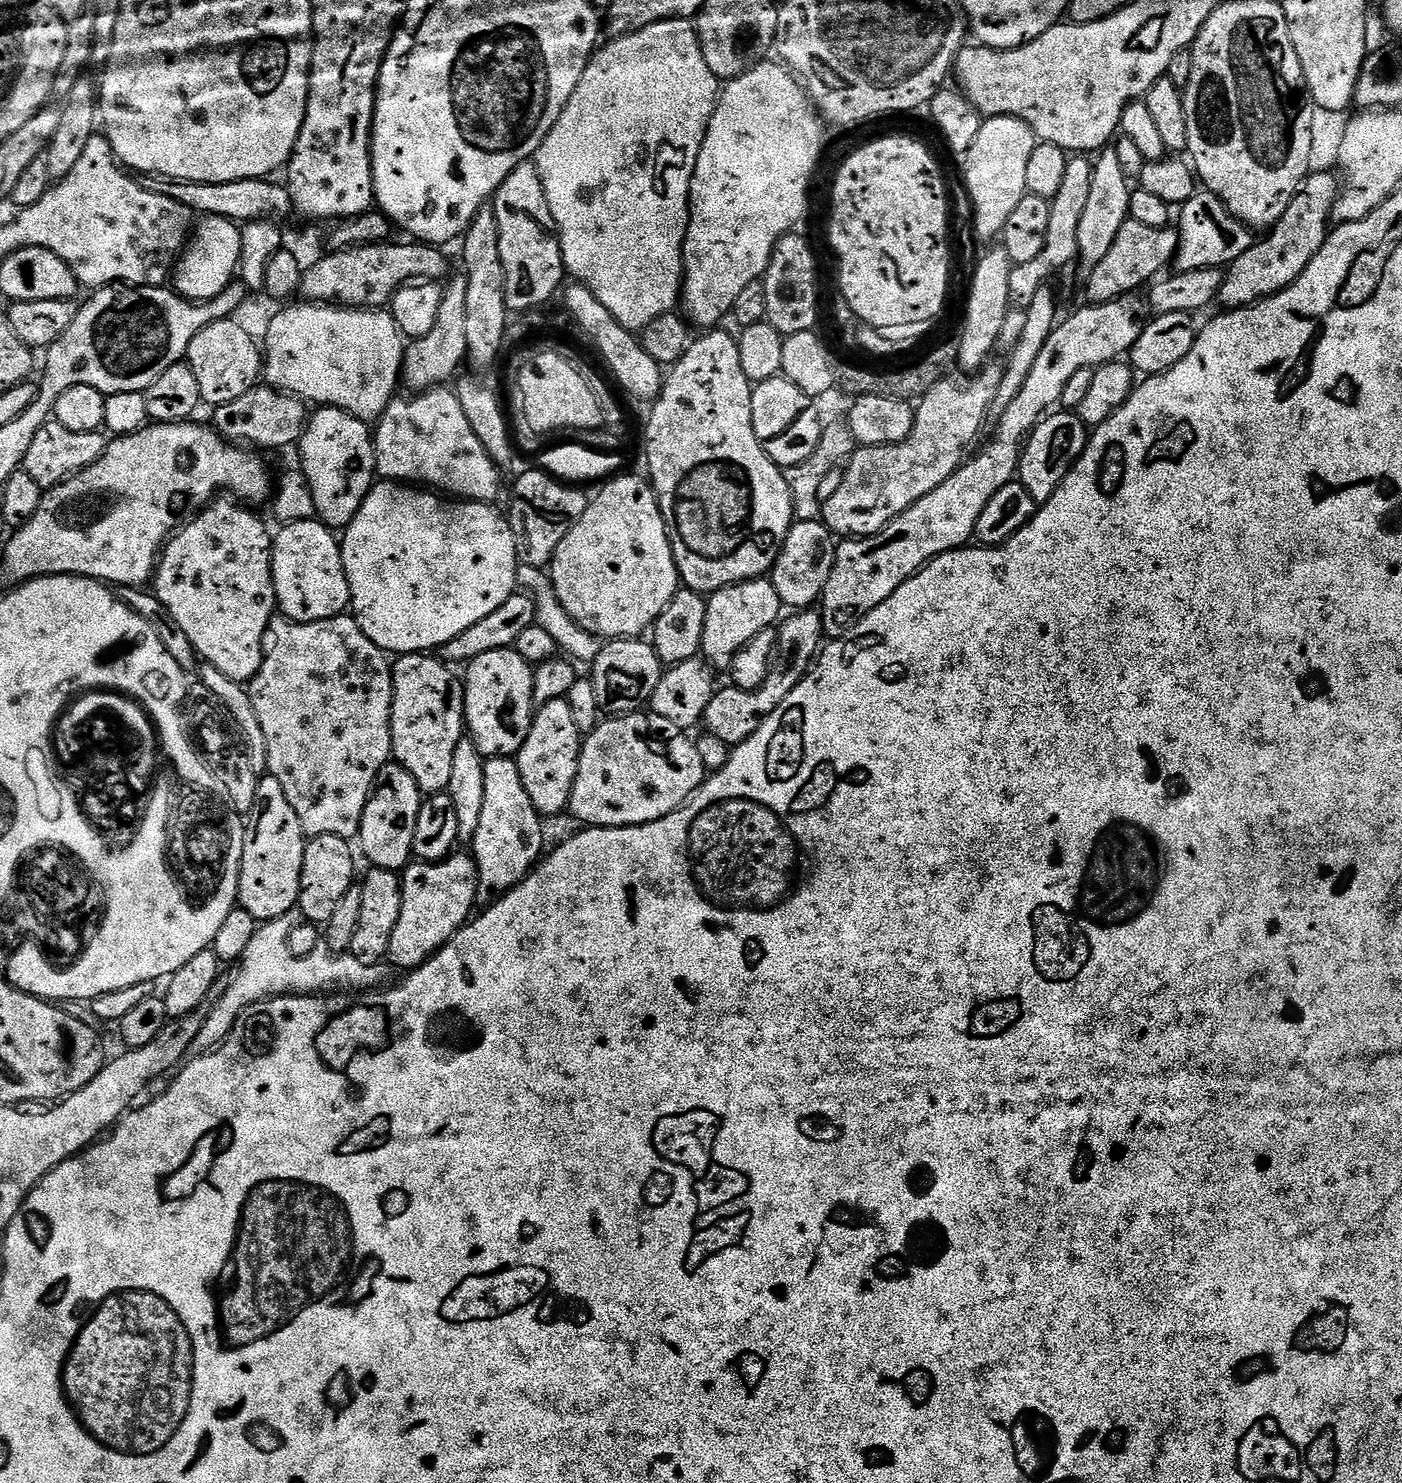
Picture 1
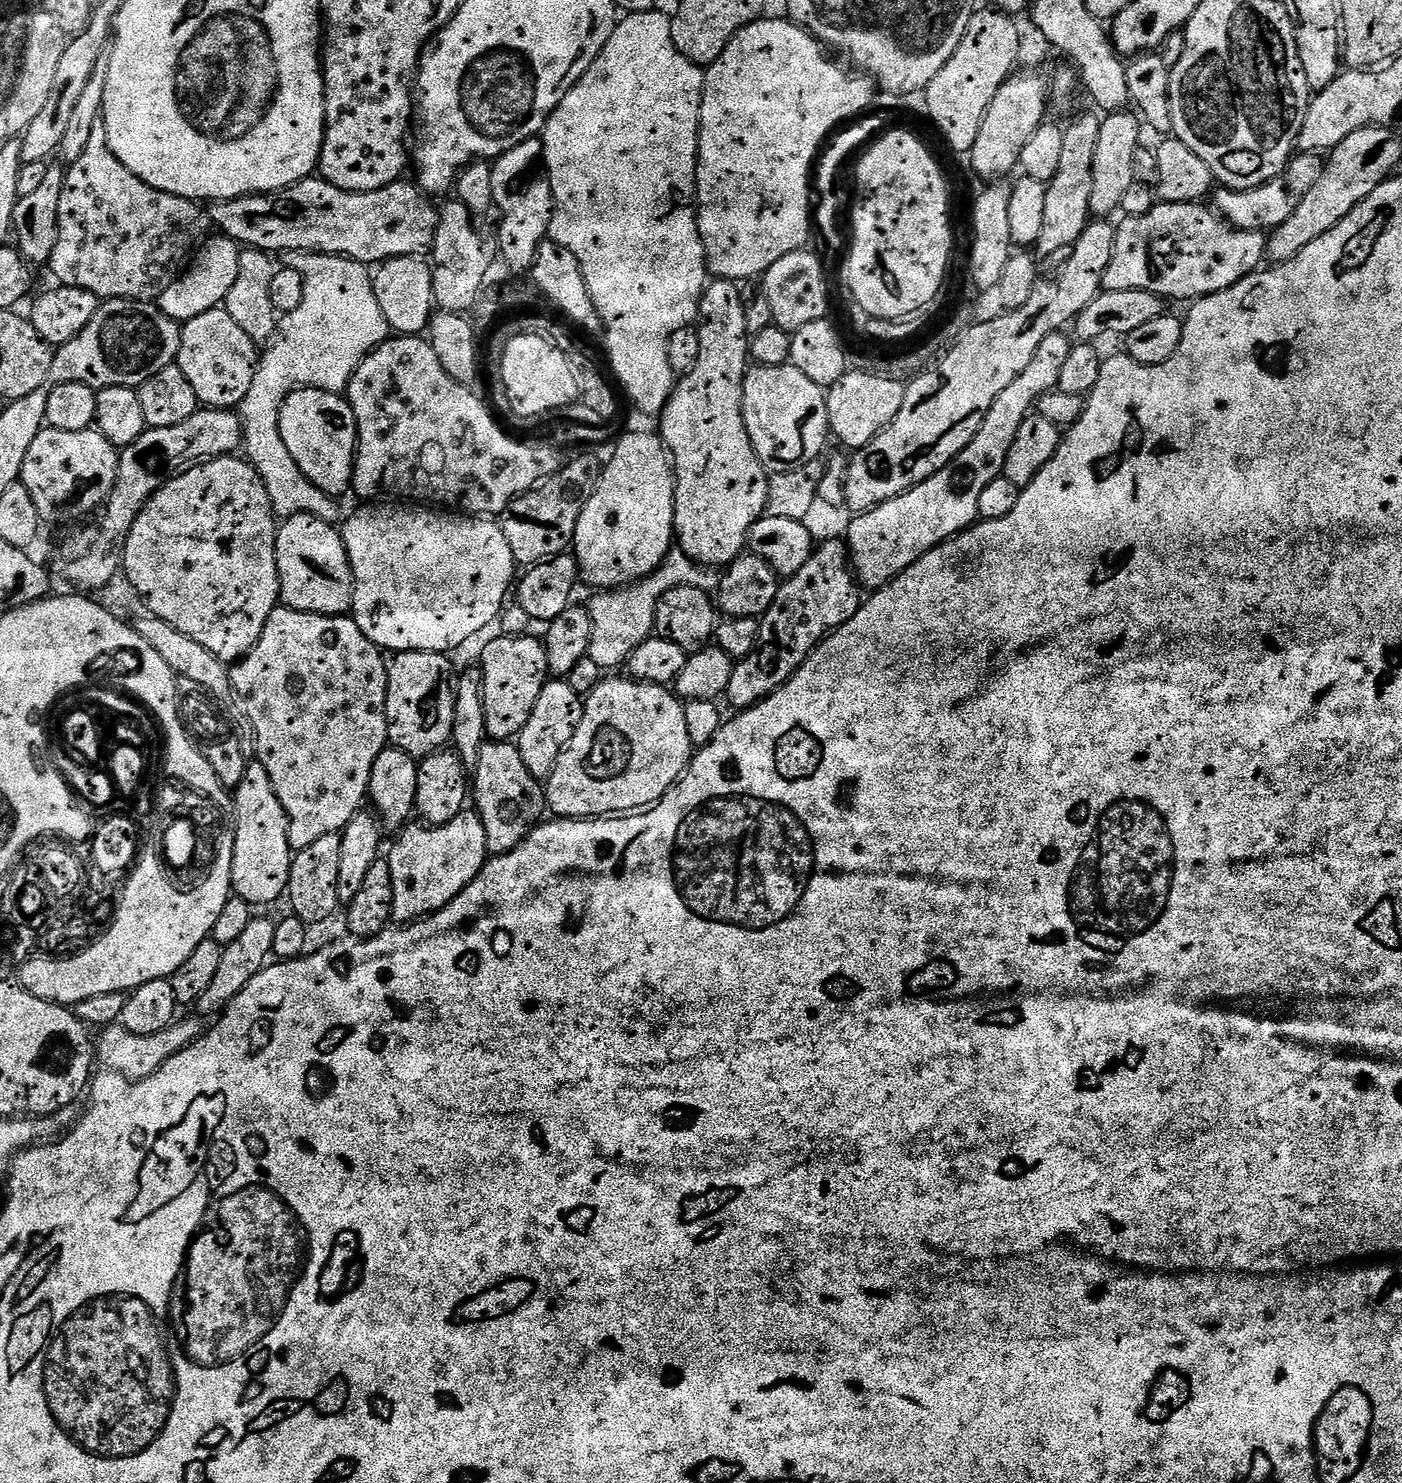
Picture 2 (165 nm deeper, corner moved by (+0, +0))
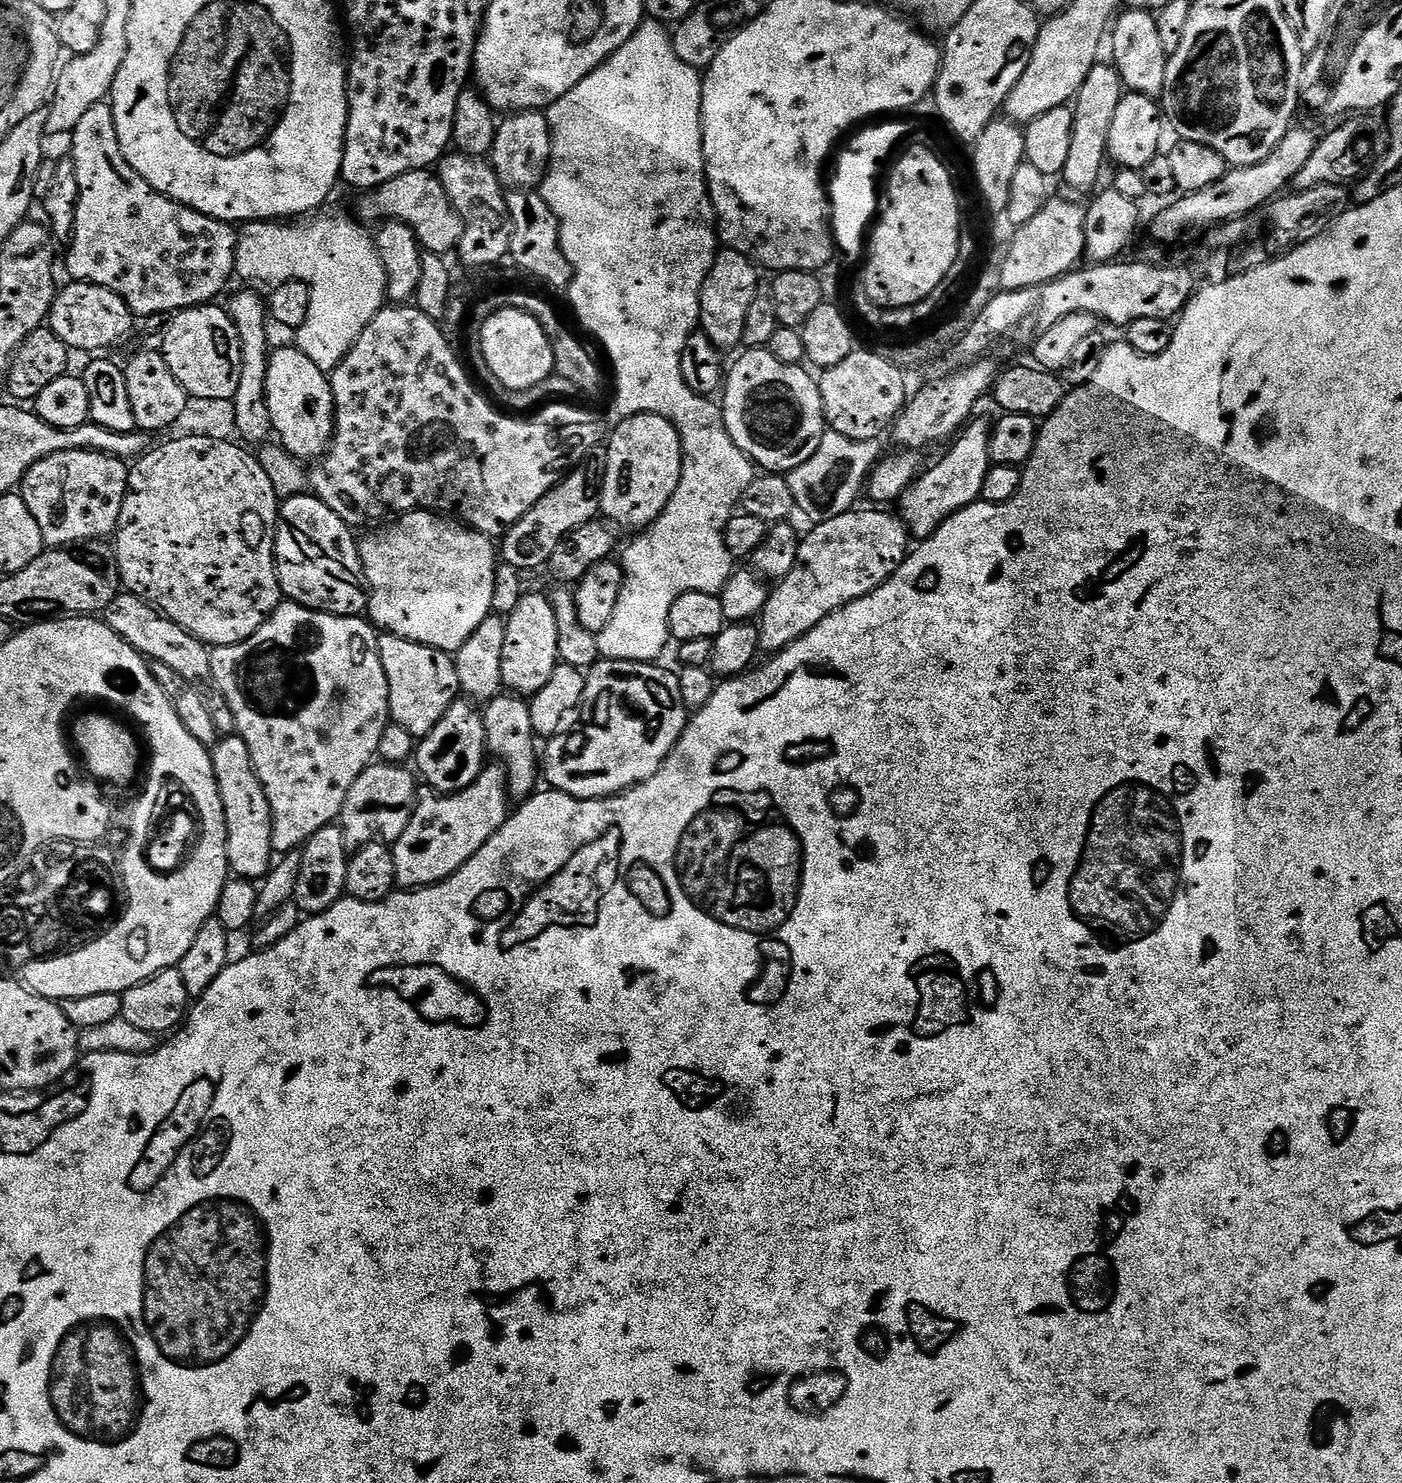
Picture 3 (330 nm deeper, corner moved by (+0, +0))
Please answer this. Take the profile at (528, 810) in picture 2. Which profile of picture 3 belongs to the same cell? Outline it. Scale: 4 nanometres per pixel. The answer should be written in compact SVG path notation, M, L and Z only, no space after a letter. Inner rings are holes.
M501 694L483 705L482 715L486 726L487 751L502 762L506 791L513 801L523 802L537 791L536 779L542 776L538 767L538 737L530 722L530 703L525 697Z

